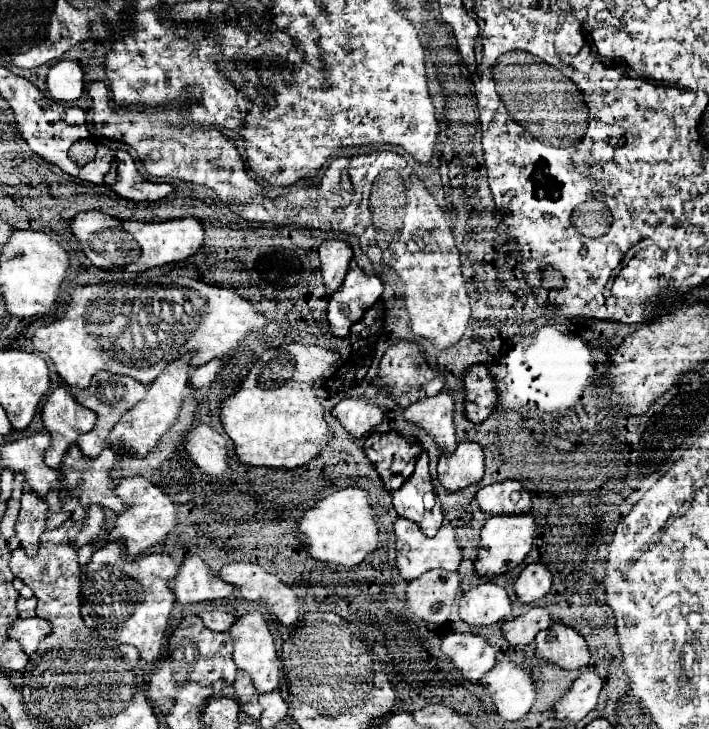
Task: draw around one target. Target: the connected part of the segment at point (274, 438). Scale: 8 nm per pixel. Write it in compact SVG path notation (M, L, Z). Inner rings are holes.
M285 344L277 350L261 352L257 364L249 364L247 374L239 374L241 388L221 404L221 422L235 444L243 464L295 468L303 466L331 442L333 428L325 420L321 400L313 392L315 380L329 370L339 354L321 346Z

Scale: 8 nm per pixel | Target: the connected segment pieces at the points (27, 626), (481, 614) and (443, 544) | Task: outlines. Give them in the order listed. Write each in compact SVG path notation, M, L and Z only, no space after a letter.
M39 616L19 618L17 624L13 624L13 628L9 630L9 636L19 640L19 644L23 644L27 654L37 652L39 642L49 634L51 634L51 622Z
M481 582L467 590L459 602L459 616L471 626L489 626L511 614L511 598L497 582Z
M399 518L393 526L395 530L395 544L397 544L397 568L401 572L401 576L411 582L417 576L421 576L425 570L433 570L433 568L443 568L443 570L457 570L461 560L463 560L463 550L457 546L457 538L455 538L455 528L451 526L451 522L443 520L441 528L437 530L437 534L433 538L425 536L423 530L413 524L413 520L407 518Z

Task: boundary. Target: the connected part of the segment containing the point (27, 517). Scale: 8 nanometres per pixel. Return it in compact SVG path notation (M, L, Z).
M29 490L21 496L21 510L17 518L17 536L27 556L35 556L39 550L39 538L45 532L47 520L47 502L37 492Z

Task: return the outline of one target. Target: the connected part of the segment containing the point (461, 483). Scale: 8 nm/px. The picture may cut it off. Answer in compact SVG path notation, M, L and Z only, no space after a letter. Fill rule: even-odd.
M463 440L457 444L455 452L439 456L437 476L445 488L455 492L457 488L477 484L483 478L483 470L485 470L485 454L481 444Z

